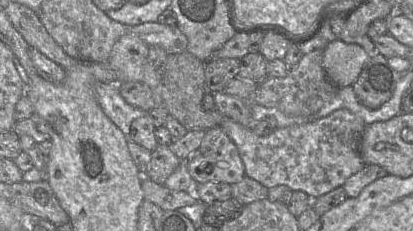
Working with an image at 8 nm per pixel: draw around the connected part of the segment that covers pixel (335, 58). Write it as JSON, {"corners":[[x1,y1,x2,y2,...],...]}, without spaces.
{"corners":[[337,39,323,49,322,67,336,87,352,86,370,56,360,45]]}

